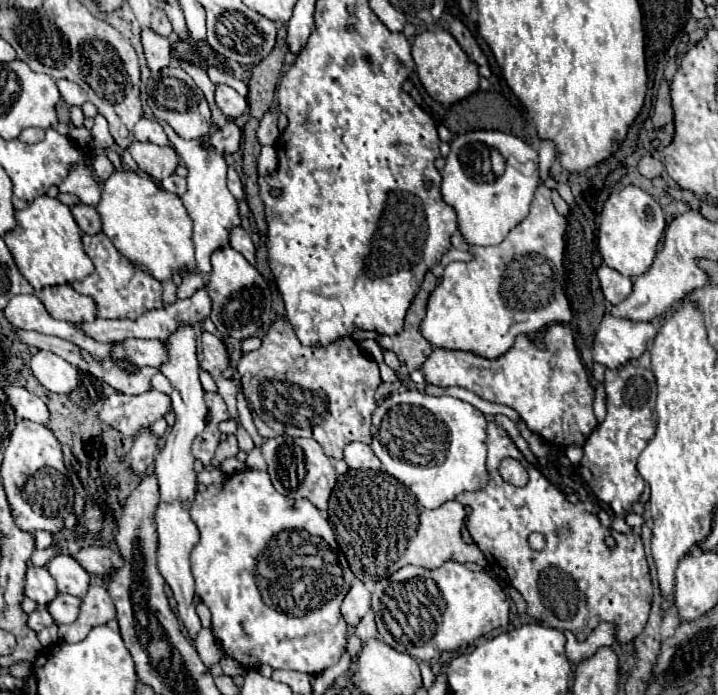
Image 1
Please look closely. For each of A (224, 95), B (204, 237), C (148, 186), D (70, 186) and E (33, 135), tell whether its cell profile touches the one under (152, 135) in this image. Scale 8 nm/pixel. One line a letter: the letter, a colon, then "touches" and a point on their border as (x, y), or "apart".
A: apart
B: touches (164, 131)
C: apart
D: apart
E: apart

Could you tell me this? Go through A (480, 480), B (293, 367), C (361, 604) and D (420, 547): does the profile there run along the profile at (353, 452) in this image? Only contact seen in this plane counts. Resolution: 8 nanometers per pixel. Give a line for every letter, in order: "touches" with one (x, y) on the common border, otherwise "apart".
A: touches (376, 455)
B: touches (353, 442)
C: apart
D: touches (364, 470)

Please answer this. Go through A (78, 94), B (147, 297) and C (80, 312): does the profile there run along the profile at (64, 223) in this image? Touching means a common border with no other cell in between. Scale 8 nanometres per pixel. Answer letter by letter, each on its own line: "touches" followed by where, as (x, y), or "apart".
A: apart
B: touches (90, 260)
C: touches (53, 286)

